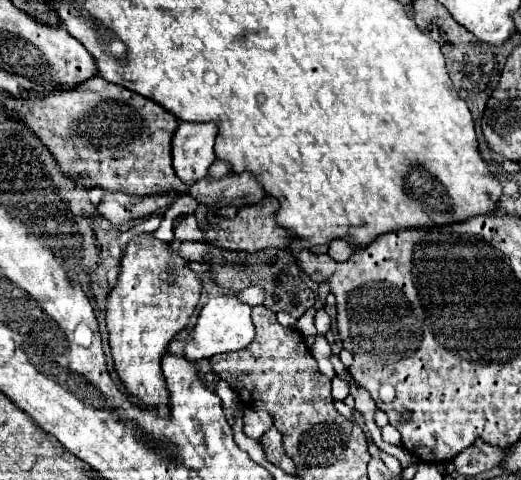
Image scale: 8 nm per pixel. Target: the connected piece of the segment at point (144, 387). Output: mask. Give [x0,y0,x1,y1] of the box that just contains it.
[106,233,202,405]

